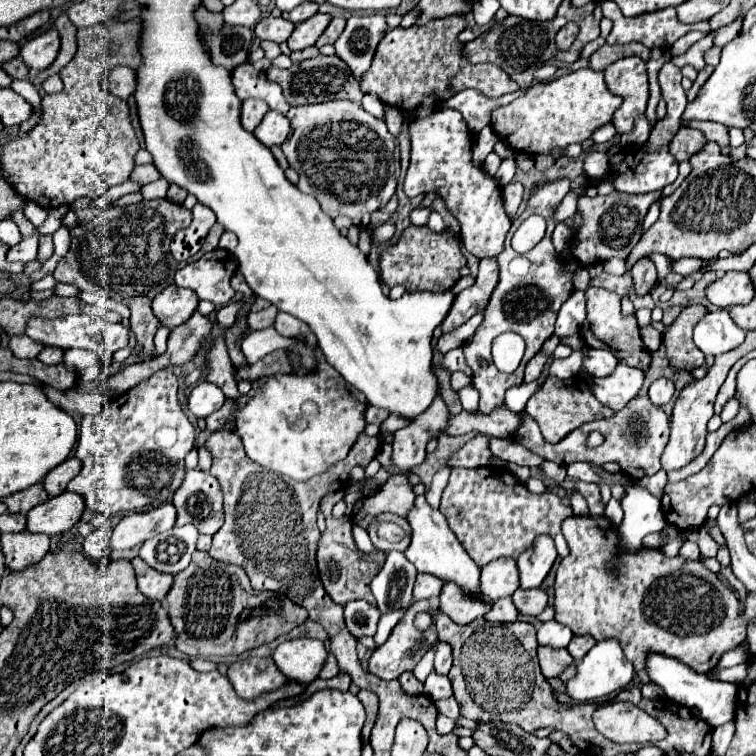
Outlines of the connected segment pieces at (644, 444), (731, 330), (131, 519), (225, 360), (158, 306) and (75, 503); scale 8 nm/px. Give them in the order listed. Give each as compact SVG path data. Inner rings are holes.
M637 395L613 417L585 423L579 429L571 431L563 441L559 441L555 445L551 445L543 439L539 427L535 425L535 421L531 421L531 417L523 415L521 427L515 433L515 441L519 441L529 451L541 455L545 461L553 461L559 465L569 465L575 461L603 465L607 461L613 461L613 463L621 465L621 471L631 481L639 481L643 477L655 475L661 469L661 453L669 441L669 417L665 415L665 411L661 407L653 405L647 395ZM591 431L599 431L605 437L605 441L599 447L587 447L587 437Z
M727 309L707 313L693 327L695 345L705 355L719 355L727 349L735 349L743 343L743 337L745 331L733 323Z
M163 503L153 511L145 513L129 513L117 523L111 539L111 549L131 549L171 529L173 525L175 525L173 503Z
M217 337L215 343L209 347L205 365L207 365L207 373L203 379L223 389L227 399L239 399L237 381L235 381L235 365L229 363L229 355L227 355L223 337Z
M169 285L153 299L151 307L159 323L173 329L193 315L197 303L199 299L195 297L195 293L191 293L191 289L179 289L177 285Z
M65 491L27 513L27 531L45 535L67 533L81 519L83 509L83 497L79 493Z

